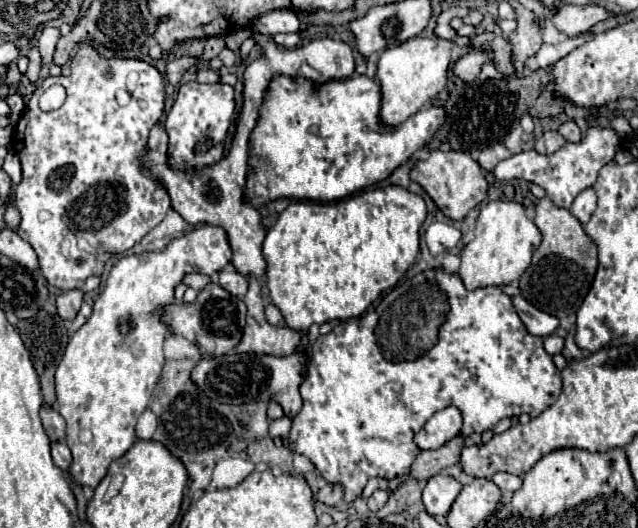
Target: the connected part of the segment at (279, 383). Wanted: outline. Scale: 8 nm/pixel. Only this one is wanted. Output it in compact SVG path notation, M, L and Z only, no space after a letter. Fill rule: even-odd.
M231 351L219 359L201 359L193 367L191 379L207 397L219 403L241 405L247 401L275 399L283 407L285 417L293 419L303 407L303 401L299 395L303 373L305 373L305 359L299 353L293 353L289 357L273 357L273 355L239 355Z

